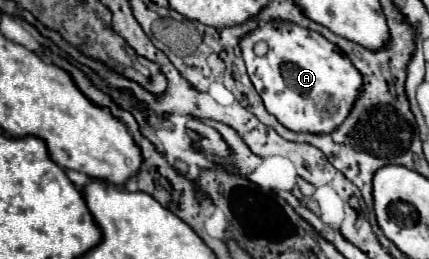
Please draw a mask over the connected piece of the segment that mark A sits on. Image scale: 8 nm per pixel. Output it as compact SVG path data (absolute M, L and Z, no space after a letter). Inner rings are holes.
M266 22L262 28L252 30L252 34L246 34L240 42L242 56L248 68L248 76L256 88L256 92L262 96L266 110L278 118L280 124L294 132L304 134L330 134L334 132L350 114L354 102L360 96L362 90L362 74L354 68L350 58L332 42L328 42L322 34L312 32L308 28L302 28L298 24L284 26L284 22ZM264 40L268 44L268 54L264 58L258 58L254 54L254 44Z

